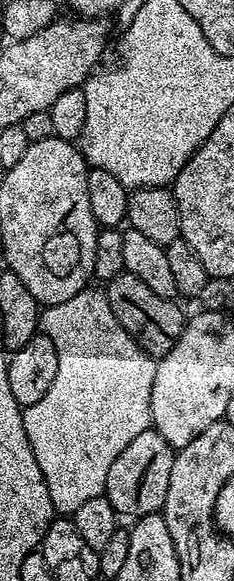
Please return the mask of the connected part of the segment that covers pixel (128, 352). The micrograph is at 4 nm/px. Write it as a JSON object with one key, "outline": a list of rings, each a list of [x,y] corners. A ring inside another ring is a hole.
{"outline":[[[88,288],[77,292],[70,300],[61,300],[61,304],[53,304],[46,307],[39,315],[39,329],[42,333],[53,340],[53,348],[57,348],[57,376],[53,376],[53,384],[49,384],[49,392],[37,400],[37,404],[22,407],[23,423],[25,424],[25,436],[29,436],[29,448],[33,448],[33,456],[37,456],[37,468],[41,468],[41,476],[45,476],[45,488],[49,488],[49,500],[53,500],[53,508],[56,515],[73,516],[81,504],[86,504],[88,500],[104,497],[107,489],[107,477],[109,467],[113,465],[113,460],[125,452],[125,448],[132,442],[140,430],[152,429],[151,424],[151,397],[153,396],[153,376],[155,375],[156,359],[150,358],[141,347],[121,328],[117,316],[113,316],[113,308],[109,308],[109,300],[102,289],[94,290]]]}

